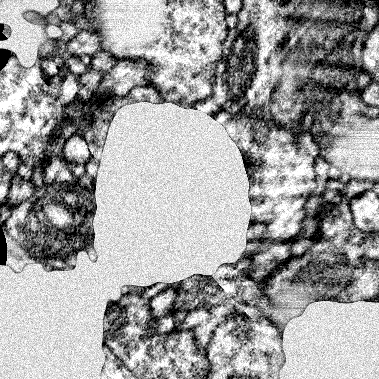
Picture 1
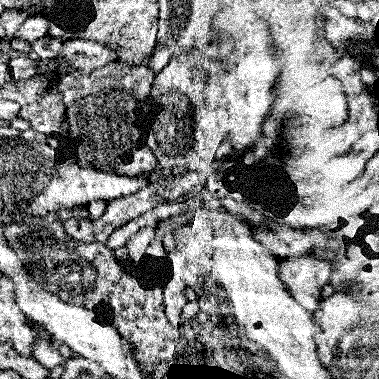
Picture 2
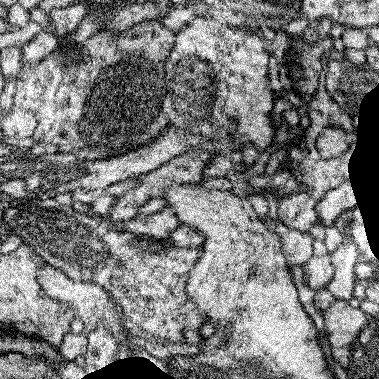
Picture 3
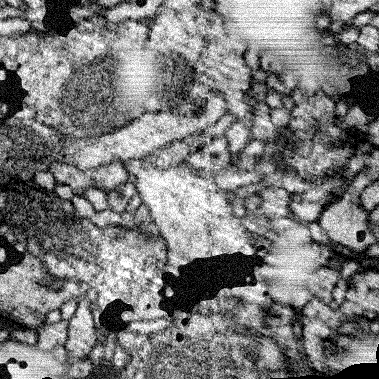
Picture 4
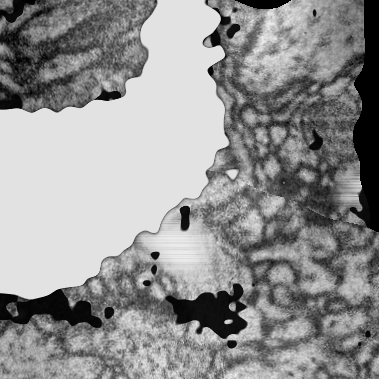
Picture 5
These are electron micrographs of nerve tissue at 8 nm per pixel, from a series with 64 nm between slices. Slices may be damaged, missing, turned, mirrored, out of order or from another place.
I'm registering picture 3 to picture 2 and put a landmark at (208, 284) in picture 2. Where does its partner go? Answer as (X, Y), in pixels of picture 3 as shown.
(230, 326)

